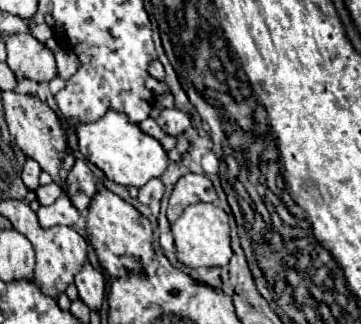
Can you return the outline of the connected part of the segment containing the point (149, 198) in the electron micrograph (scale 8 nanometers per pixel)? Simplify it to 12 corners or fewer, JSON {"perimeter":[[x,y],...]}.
{"perimeter":[[153,178],[139,190],[141,204],[161,200],[163,182]]}

